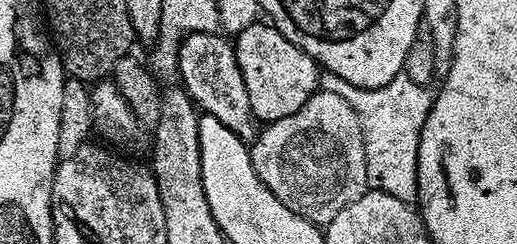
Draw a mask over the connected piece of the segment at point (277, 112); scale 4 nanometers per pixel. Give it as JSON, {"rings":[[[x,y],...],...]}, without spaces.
{"rings":[[[258,23],[236,34],[235,48],[237,62],[251,95],[253,115],[258,122],[272,123],[303,111],[319,91],[322,70],[317,62],[295,47],[295,43],[291,43],[272,24]]]}

